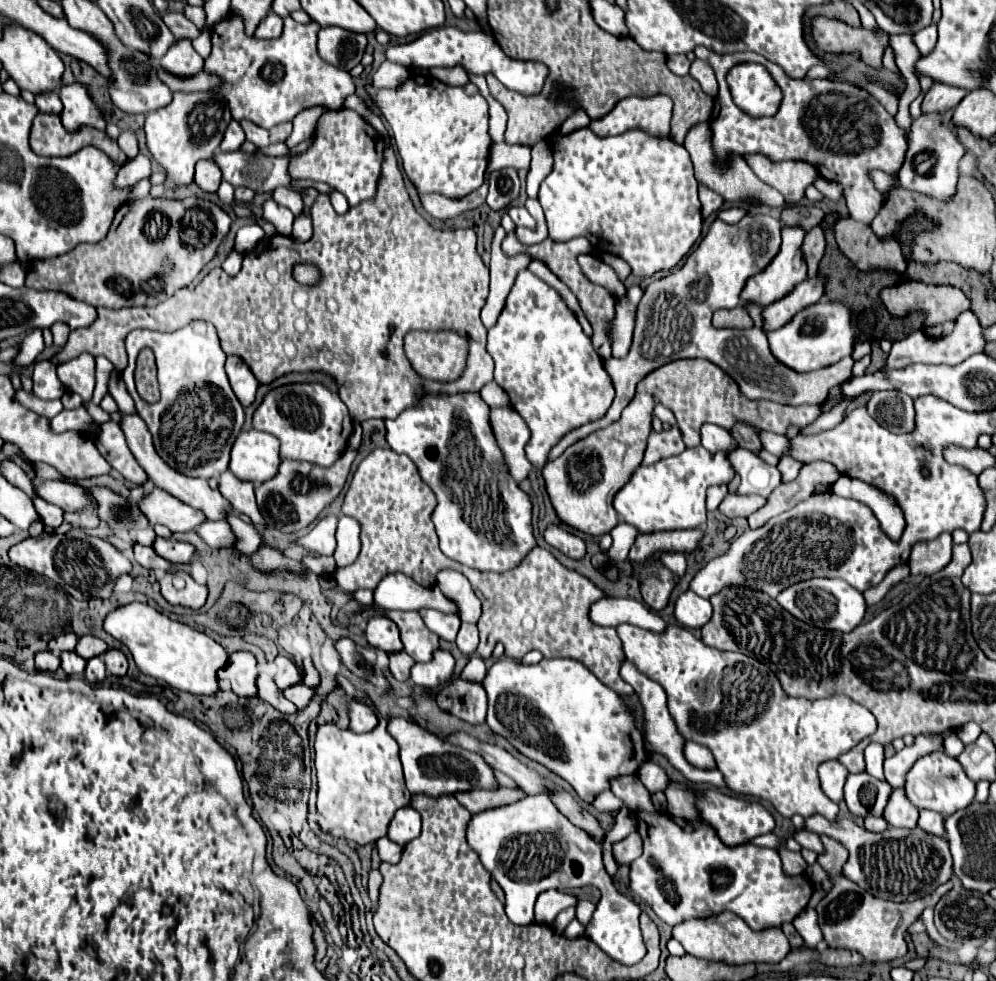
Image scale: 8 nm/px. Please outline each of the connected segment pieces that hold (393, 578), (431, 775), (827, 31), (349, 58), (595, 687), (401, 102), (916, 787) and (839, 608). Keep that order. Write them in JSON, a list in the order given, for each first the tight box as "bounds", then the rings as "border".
[{"bounds":[374,574,458,614],"border":[[[406,574],[384,576],[374,590],[374,602],[386,610],[434,608],[444,614],[458,614],[454,602],[450,602],[438,586],[424,588],[410,580]]]},{"bounds":[386,718,496,794],"border":[[[390,718],[386,730],[400,746],[400,760],[404,768],[404,780],[406,788],[412,794],[454,794],[456,790],[474,790],[474,788],[496,788],[496,778],[490,770],[490,766],[482,760],[480,754],[464,750],[460,746],[454,746],[450,742],[440,740],[432,732],[420,728],[414,722],[408,722],[404,718]]]},{"bounds":[812,18,888,68],"border":[[[814,18],[812,36],[822,50],[828,52],[860,52],[862,60],[874,68],[882,66],[882,52],[888,46],[888,36],[864,28],[852,28],[838,20]]]},{"bounds":[318,26,366,70],"border":[[[326,26],[318,32],[318,52],[320,56],[344,70],[352,70],[364,56],[366,36],[350,32],[338,26]]]},{"bounds":[482,657,646,802],"border":[[[502,657],[487,670],[482,686],[488,692],[488,716],[486,722],[492,732],[508,738],[508,742],[524,756],[544,764],[558,776],[562,776],[582,800],[592,802],[602,790],[608,790],[608,780],[620,774],[636,774],[646,760],[646,750],[642,744],[642,734],[636,730],[632,714],[620,700],[620,696],[606,688],[596,676],[580,662],[570,658],[542,660],[536,666],[526,666],[522,662],[512,662]]]},{"bounds":[368,74,490,198],"border":[[[414,74],[394,90],[378,90],[368,86],[368,94],[372,94],[374,102],[386,116],[388,124],[392,126],[404,172],[408,174],[418,192],[440,192],[448,198],[464,198],[466,194],[474,192],[484,184],[484,172],[488,166],[488,148],[490,148],[488,104],[472,82],[454,88],[442,84],[432,76]]]},{"bounds":[904,752,976,816],"border":[[[934,752],[934,754],[922,756],[908,772],[904,788],[906,788],[908,800],[914,806],[926,808],[926,810],[936,810],[946,816],[970,806],[974,800],[974,794],[976,794],[976,784],[966,776],[962,766],[946,752]]]},{"bounds":[776,578,866,632],"border":[[[810,578],[798,582],[786,588],[784,592],[780,592],[776,600],[784,610],[788,610],[798,620],[812,624],[816,628],[838,630],[838,632],[852,632],[862,622],[866,610],[864,596],[840,578]]]}]

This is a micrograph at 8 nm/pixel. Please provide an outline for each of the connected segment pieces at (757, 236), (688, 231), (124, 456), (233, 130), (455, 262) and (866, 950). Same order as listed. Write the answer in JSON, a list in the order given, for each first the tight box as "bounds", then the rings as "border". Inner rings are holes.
[{"bounds":[552,216,854,458],"border":[[[750,216],[750,218],[742,218],[738,224],[726,224],[718,220],[710,226],[710,232],[704,236],[698,248],[688,256],[686,264],[680,270],[672,272],[670,276],[662,280],[652,282],[646,288],[640,300],[640,306],[638,306],[634,342],[632,342],[628,356],[620,360],[612,360],[612,362],[604,360],[604,368],[608,376],[612,378],[612,384],[616,390],[616,398],[612,406],[608,408],[606,416],[602,416],[602,420],[594,420],[590,424],[584,424],[582,428],[568,432],[556,444],[552,454],[558,458],[570,444],[616,422],[620,418],[620,412],[634,398],[634,388],[638,382],[652,370],[668,362],[680,360],[680,358],[706,358],[714,362],[726,374],[732,376],[740,392],[750,400],[764,398],[764,400],[792,404],[792,406],[822,404],[830,388],[848,380],[852,376],[852,364],[854,364],[852,356],[842,358],[840,362],[830,364],[828,368],[800,374],[774,360],[766,334],[762,330],[756,330],[756,328],[736,330],[736,328],[714,328],[712,326],[714,310],[746,306],[750,308],[747,311],[754,321],[754,326],[762,329],[764,307],[753,302],[742,304],[740,292],[746,280],[754,276],[756,272],[764,270],[772,262],[772,258],[778,254],[780,230],[782,230],[780,220],[772,216]]]},{"bounds":[538,128,702,278],"border":[[[580,128],[570,134],[558,130],[546,142],[554,154],[554,168],[542,182],[538,200],[544,208],[552,240],[566,242],[574,236],[586,236],[594,250],[624,258],[632,274],[640,278],[648,278],[660,270],[672,270],[698,240],[702,232],[702,208],[692,160],[686,148],[670,140],[668,134],[654,136],[638,128],[600,138],[590,128]]]},{"bounds":[94,420,148,484],"border":[[[110,420],[102,424],[98,436],[94,436],[94,442],[100,454],[110,462],[110,466],[118,470],[126,480],[135,484],[144,484],[148,480],[146,472],[140,468],[134,454],[130,452],[126,444],[126,436],[118,422]]]},{"bounds":[220,120,246,152],"border":[[[232,120],[230,126],[228,126],[228,130],[226,130],[226,134],[224,134],[224,140],[222,140],[222,144],[220,144],[220,150],[222,150],[222,152],[240,150],[240,146],[244,144],[244,140],[246,140],[246,136],[244,136],[240,124],[238,124],[236,120]]]},{"bounds":[52,148,494,423],"border":[[[386,148],[386,150],[384,150],[382,176],[380,176],[378,192],[376,192],[376,198],[374,198],[374,200],[362,202],[362,204],[350,208],[346,214],[336,214],[334,208],[332,208],[332,204],[330,204],[330,200],[328,200],[328,196],[326,196],[326,194],[320,194],[320,196],[316,198],[314,206],[310,208],[310,216],[312,216],[312,220],[314,220],[314,236],[312,236],[308,242],[298,244],[298,242],[294,242],[290,236],[282,236],[282,234],[276,234],[276,236],[272,236],[272,238],[264,238],[252,252],[248,252],[248,254],[244,256],[242,270],[240,270],[236,276],[228,276],[222,268],[214,268],[214,270],[210,270],[210,274],[208,274],[196,288],[180,288],[170,300],[166,300],[166,302],[162,302],[162,304],[158,304],[158,306],[152,306],[152,308],[150,308],[150,306],[140,306],[140,308],[120,308],[120,310],[98,308],[98,310],[96,310],[98,316],[96,316],[94,324],[90,324],[88,328],[72,330],[72,334],[70,334],[66,346],[52,358],[52,362],[54,362],[54,364],[62,364],[62,362],[66,362],[66,360],[76,358],[76,356],[82,354],[82,352],[90,352],[90,354],[94,354],[94,356],[106,356],[106,358],[116,366],[116,370],[120,372],[127,364],[124,339],[128,336],[130,330],[134,330],[134,328],[148,328],[148,330],[158,330],[158,332],[174,332],[174,330],[178,330],[178,328],[186,326],[190,320],[206,320],[206,322],[212,322],[212,324],[216,326],[218,336],[220,336],[222,350],[224,350],[226,354],[238,354],[238,356],[242,356],[242,360],[246,360],[246,364],[252,368],[254,376],[256,376],[262,384],[268,384],[268,382],[276,380],[278,376],[284,376],[286,372],[304,372],[304,370],[322,370],[322,372],[328,372],[328,374],[336,376],[338,386],[340,386],[340,398],[342,398],[342,402],[348,406],[350,416],[352,416],[352,420],[356,423],[368,420],[368,418],[386,419],[398,416],[404,408],[408,408],[410,404],[414,404],[414,400],[418,400],[418,394],[422,392],[422,388],[424,388],[426,392],[448,392],[448,394],[454,394],[454,392],[478,392],[486,382],[492,380],[494,362],[492,362],[490,354],[486,352],[486,328],[484,328],[484,324],[482,324],[482,320],[480,320],[480,310],[482,310],[482,306],[486,304],[486,298],[488,298],[488,282],[490,282],[490,278],[488,278],[488,268],[484,266],[480,254],[476,252],[476,234],[474,234],[474,230],[470,230],[470,228],[468,228],[468,230],[454,230],[454,232],[452,232],[452,230],[450,230],[450,232],[448,232],[448,230],[436,230],[436,228],[432,228],[432,226],[430,226],[430,224],[414,210],[412,200],[410,200],[410,196],[408,196],[408,192],[406,192],[406,188],[404,188],[402,170],[400,170],[400,166],[398,166],[398,160],[396,160],[396,154],[394,154],[392,148]],[[298,262],[312,262],[312,264],[316,264],[316,266],[320,268],[320,272],[322,272],[320,284],[316,284],[316,286],[302,286],[302,284],[298,284],[298,282],[292,278],[292,266],[298,264]],[[326,298],[336,298],[336,300],[338,300],[340,310],[338,310],[336,314],[332,314],[332,312],[326,308]],[[266,314],[274,314],[274,316],[276,316],[276,320],[278,320],[278,328],[276,328],[276,330],[268,330],[268,328],[264,326],[264,316],[266,316]],[[298,320],[302,320],[302,328],[298,328],[298,324],[296,324]],[[410,330],[456,330],[456,332],[462,332],[462,334],[470,340],[468,364],[466,364],[464,374],[462,374],[456,382],[448,382],[448,384],[432,382],[432,380],[420,378],[420,376],[412,370],[410,362],[406,360],[404,346],[402,346],[402,344],[404,344],[402,340],[404,340],[406,332],[410,332]]]},{"bounds":[816,836,956,964],"border":[[[822,836],[822,842],[824,842],[826,850],[818,856],[818,862],[832,874],[832,882],[834,882],[834,888],[826,894],[826,898],[816,908],[826,944],[832,946],[832,948],[856,950],[866,958],[866,962],[872,962],[872,964],[890,962],[890,960],[906,956],[906,952],[908,952],[906,930],[922,914],[924,908],[936,906],[936,902],[954,886],[956,876],[952,880],[948,880],[946,884],[938,886],[930,896],[924,896],[924,898],[920,898],[916,902],[896,904],[896,902],[890,902],[890,900],[876,898],[872,894],[868,894],[866,890],[858,888],[858,884],[842,878],[840,876],[842,864],[848,858],[846,848],[838,840],[828,838],[828,836]]]}]

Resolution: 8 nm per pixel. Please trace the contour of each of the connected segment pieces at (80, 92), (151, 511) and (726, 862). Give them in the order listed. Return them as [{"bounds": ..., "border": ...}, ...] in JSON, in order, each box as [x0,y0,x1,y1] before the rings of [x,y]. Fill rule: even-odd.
[{"bounds":[60,84,106,130],"border":[[[66,84],[60,88],[60,100],[64,104],[62,110],[62,124],[66,126],[66,130],[76,130],[80,126],[92,126],[98,130],[106,128],[106,120],[102,110],[94,104],[94,100],[90,100],[88,88],[84,84]]]},{"bounds":[138,488,206,532],"border":[[[154,488],[150,494],[146,494],[138,506],[152,524],[164,524],[172,532],[190,532],[196,530],[198,524],[206,522],[202,512],[182,504],[178,498],[160,488]]]},{"bounds":[630,814,812,930],"border":[[[638,814],[638,834],[644,840],[644,854],[630,864],[630,888],[636,896],[640,896],[660,920],[670,926],[676,926],[690,918],[704,918],[714,916],[720,912],[734,912],[738,914],[752,930],[764,930],[772,926],[780,926],[792,922],[810,902],[812,898],[812,882],[806,874],[788,876],[782,870],[782,860],[778,850],[760,848],[754,844],[740,844],[740,846],[726,846],[716,836],[712,828],[698,828],[686,830],[674,824],[664,814]],[[696,900],[706,902],[706,910],[696,910]]]}]

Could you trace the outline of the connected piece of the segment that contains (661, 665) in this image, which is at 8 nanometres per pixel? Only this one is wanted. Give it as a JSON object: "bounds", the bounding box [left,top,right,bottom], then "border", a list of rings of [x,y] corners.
{"bounds":[616,624,878,820],"border":[[[620,624],[616,630],[624,644],[626,658],[666,690],[668,710],[678,732],[686,740],[710,748],[730,790],[758,800],[768,800],[782,816],[788,818],[794,814],[802,814],[804,818],[822,814],[824,818],[834,820],[838,816],[838,804],[832,802],[820,786],[818,766],[826,760],[838,760],[840,754],[876,732],[878,722],[868,708],[842,694],[834,694],[824,700],[792,698],[782,690],[776,674],[764,662],[742,652],[722,652],[706,646],[680,624],[668,624],[660,634],[632,624]]]}

